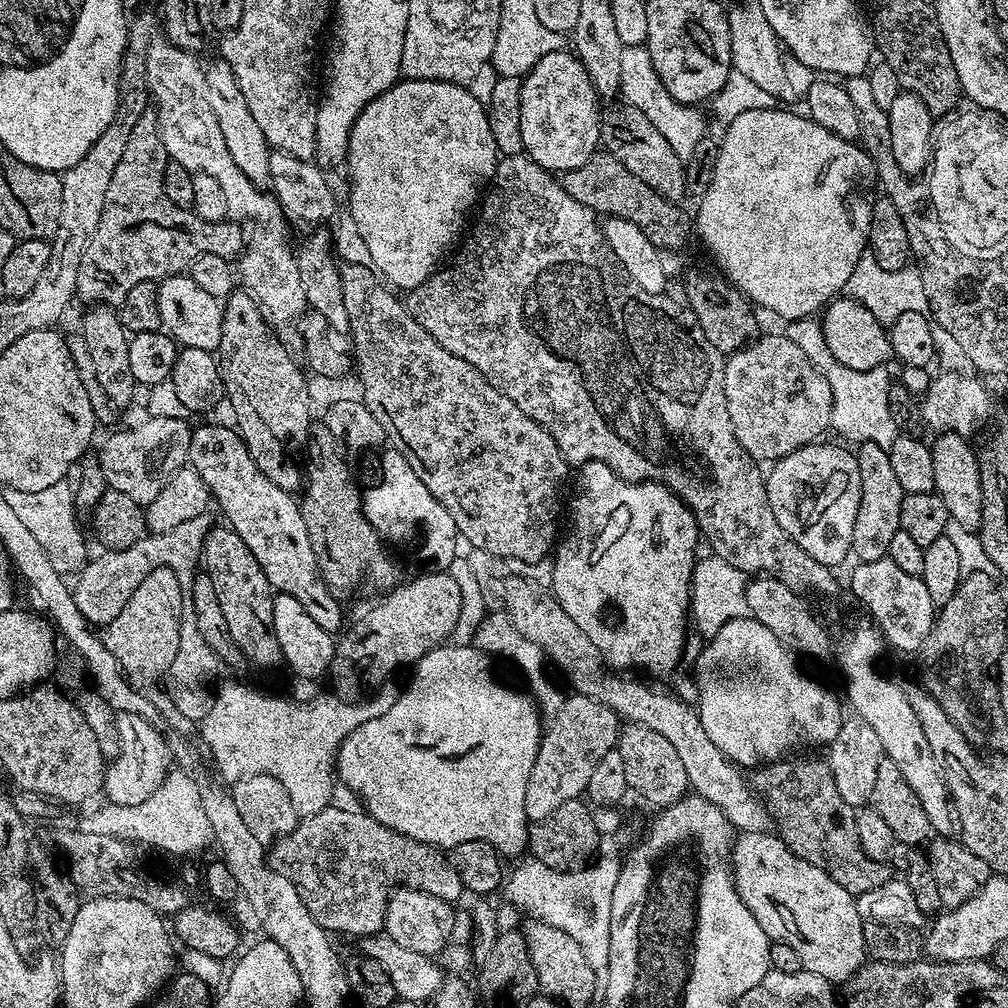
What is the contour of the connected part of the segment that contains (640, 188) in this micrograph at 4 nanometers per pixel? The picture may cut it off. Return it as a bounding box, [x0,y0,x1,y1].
[558,151,694,253]

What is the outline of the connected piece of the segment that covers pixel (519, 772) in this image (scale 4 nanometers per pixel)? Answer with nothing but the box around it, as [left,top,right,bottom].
[336,642,542,857]

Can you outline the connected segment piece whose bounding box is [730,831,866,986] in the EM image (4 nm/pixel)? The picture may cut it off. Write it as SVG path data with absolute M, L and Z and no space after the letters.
M740 832L732 845L730 867L746 910L758 918L769 941L791 946L798 953L803 971L840 986L866 963L866 921L858 914L856 897L842 890L826 870L795 856L779 835Z

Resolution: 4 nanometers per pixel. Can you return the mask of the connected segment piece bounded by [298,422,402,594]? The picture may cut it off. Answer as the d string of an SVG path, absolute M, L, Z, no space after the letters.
M316 422L309 431L306 451L308 468L306 464L306 475L302 480L304 497L301 495L298 503L302 522L306 522L306 534L310 534L310 546L314 546L320 577L337 594L354 591L360 580L377 588L380 594L396 588L402 577L392 565L391 558L384 553L385 545L380 535L366 518L361 489L356 489L352 481L352 472L344 461L345 453L340 441L330 434L323 422Z

